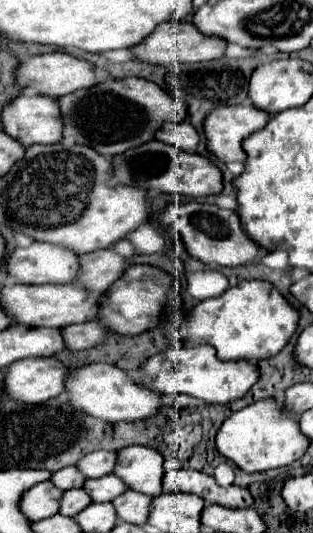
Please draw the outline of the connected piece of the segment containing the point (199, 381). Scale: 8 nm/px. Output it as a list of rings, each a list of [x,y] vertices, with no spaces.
[[[210,344],[172,346],[148,358],[142,366],[142,384],[160,394],[188,394],[208,404],[230,404],[242,398],[258,382],[258,364],[250,360],[220,360]]]

